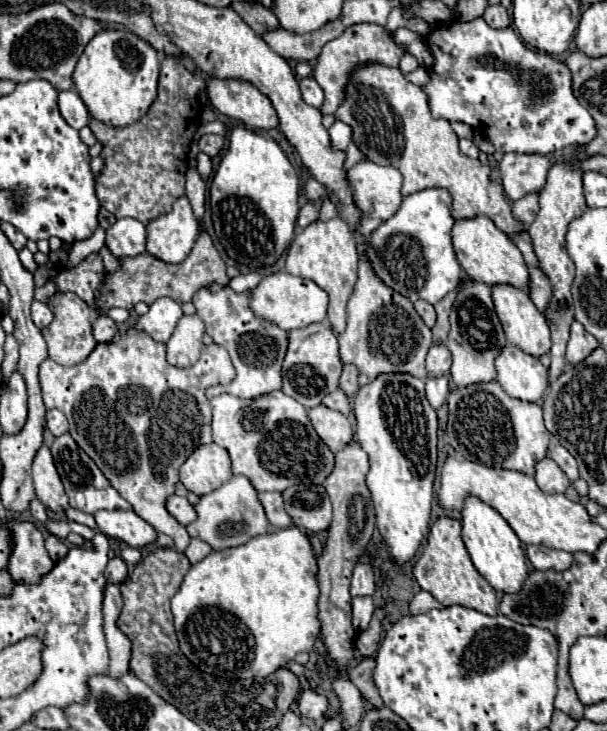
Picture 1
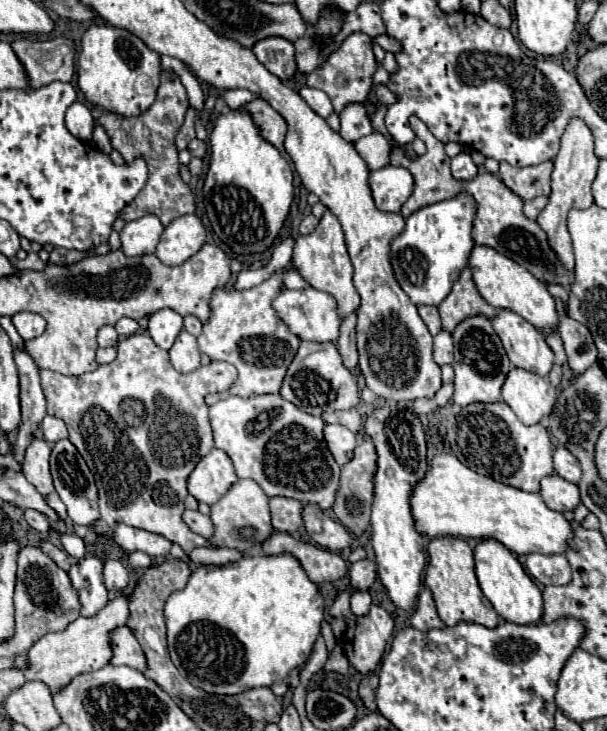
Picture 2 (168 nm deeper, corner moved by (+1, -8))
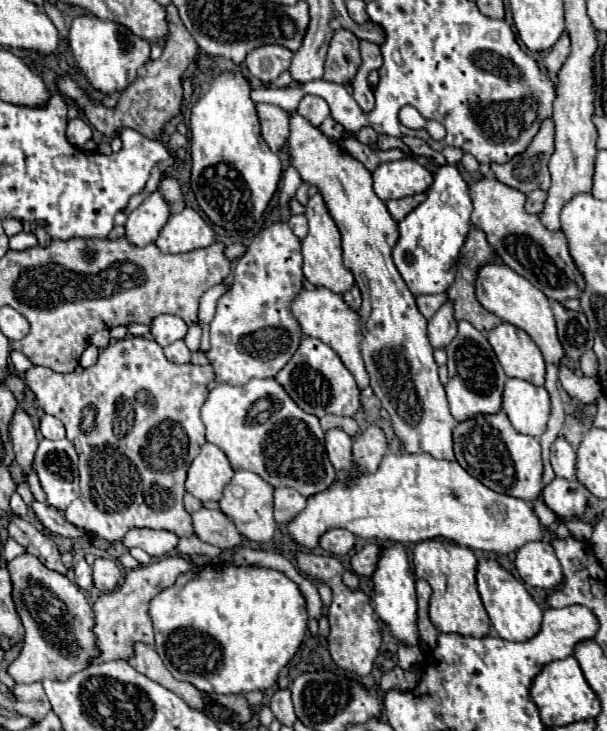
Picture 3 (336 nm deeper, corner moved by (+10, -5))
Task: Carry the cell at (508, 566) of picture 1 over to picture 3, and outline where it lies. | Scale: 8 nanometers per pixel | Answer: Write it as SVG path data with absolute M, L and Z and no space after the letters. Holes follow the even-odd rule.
M482 559L478 563L478 591L482 597L482 603L490 615L490 621L496 629L496 633L506 641L524 641L534 637L540 631L542 613L544 609L532 599L528 589L514 579L510 571L506 571L496 559Z

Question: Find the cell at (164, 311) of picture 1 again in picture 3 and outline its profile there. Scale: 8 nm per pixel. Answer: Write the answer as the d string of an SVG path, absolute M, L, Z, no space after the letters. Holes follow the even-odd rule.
M158 315L150 325L150 333L160 347L166 347L176 339L184 339L186 329L188 325L176 315Z

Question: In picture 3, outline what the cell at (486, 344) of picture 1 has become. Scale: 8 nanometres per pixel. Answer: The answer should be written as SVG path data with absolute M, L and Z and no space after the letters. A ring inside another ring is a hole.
M458 321L458 335L446 347L448 355L448 375L450 381L446 385L446 397L450 405L450 413L456 421L468 419L468 415L478 413L496 413L502 407L502 389L506 381L506 373L496 359L494 349L490 347L486 335L478 331L468 321Z

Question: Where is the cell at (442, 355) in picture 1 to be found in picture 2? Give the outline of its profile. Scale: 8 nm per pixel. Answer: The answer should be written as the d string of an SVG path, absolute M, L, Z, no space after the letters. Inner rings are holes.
M441 330L435 336L435 346L433 346L433 356L439 366L451 364L453 362L453 336L447 330Z

